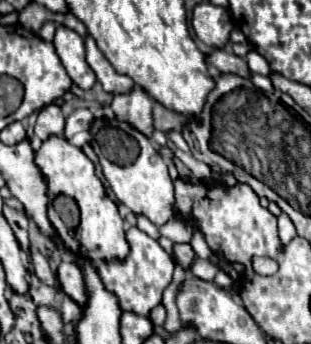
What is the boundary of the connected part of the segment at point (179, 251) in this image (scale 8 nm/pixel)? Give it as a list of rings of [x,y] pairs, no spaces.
[[[173,244],[173,260],[185,272],[189,272],[191,270],[191,264],[195,260],[195,250],[191,248],[191,244]]]

